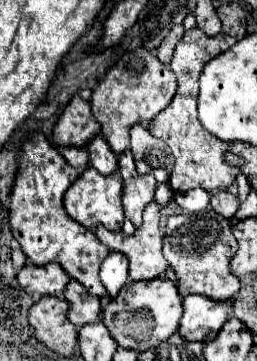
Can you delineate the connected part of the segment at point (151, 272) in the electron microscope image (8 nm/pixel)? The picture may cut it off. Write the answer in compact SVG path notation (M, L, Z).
M153 200L147 210L143 212L143 224L135 230L135 234L125 234L125 232L111 232L105 226L97 226L95 234L97 238L115 252L121 252L129 258L129 276L131 280L153 280L157 276L161 276L169 266L167 260L161 254L161 236L159 236L159 216L161 216L161 206L157 204L157 200Z

